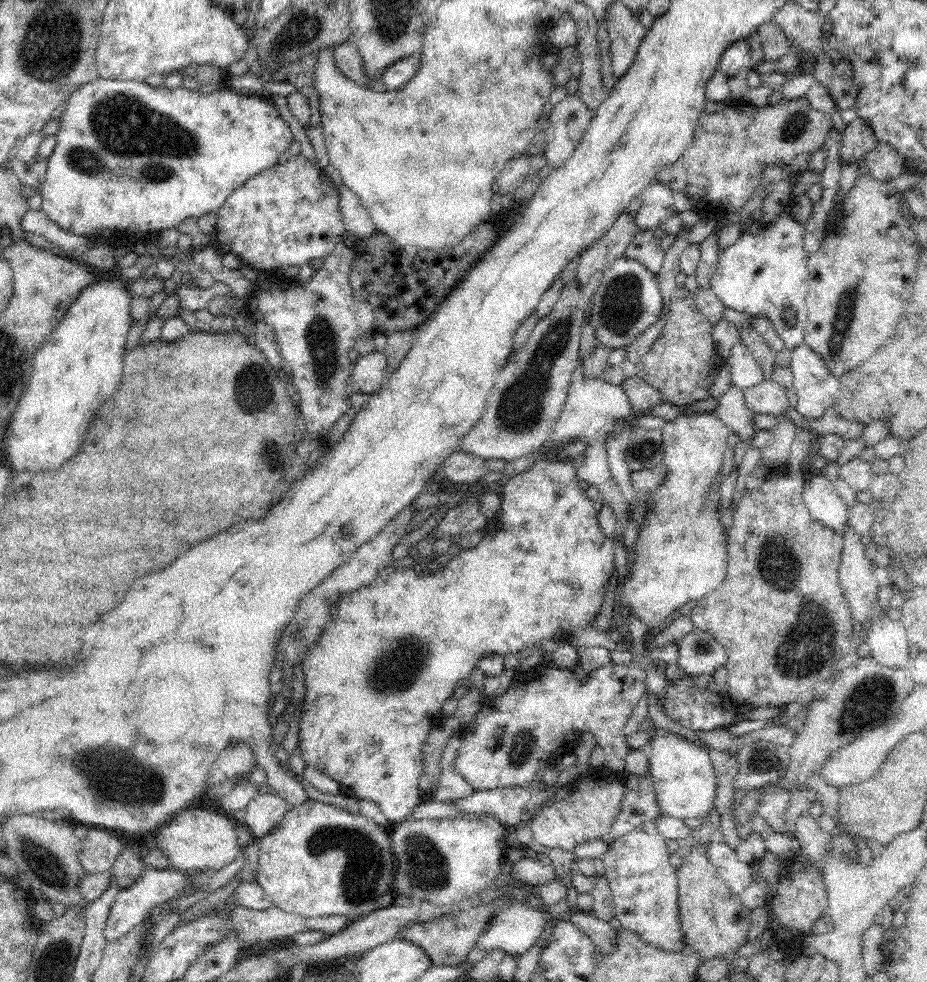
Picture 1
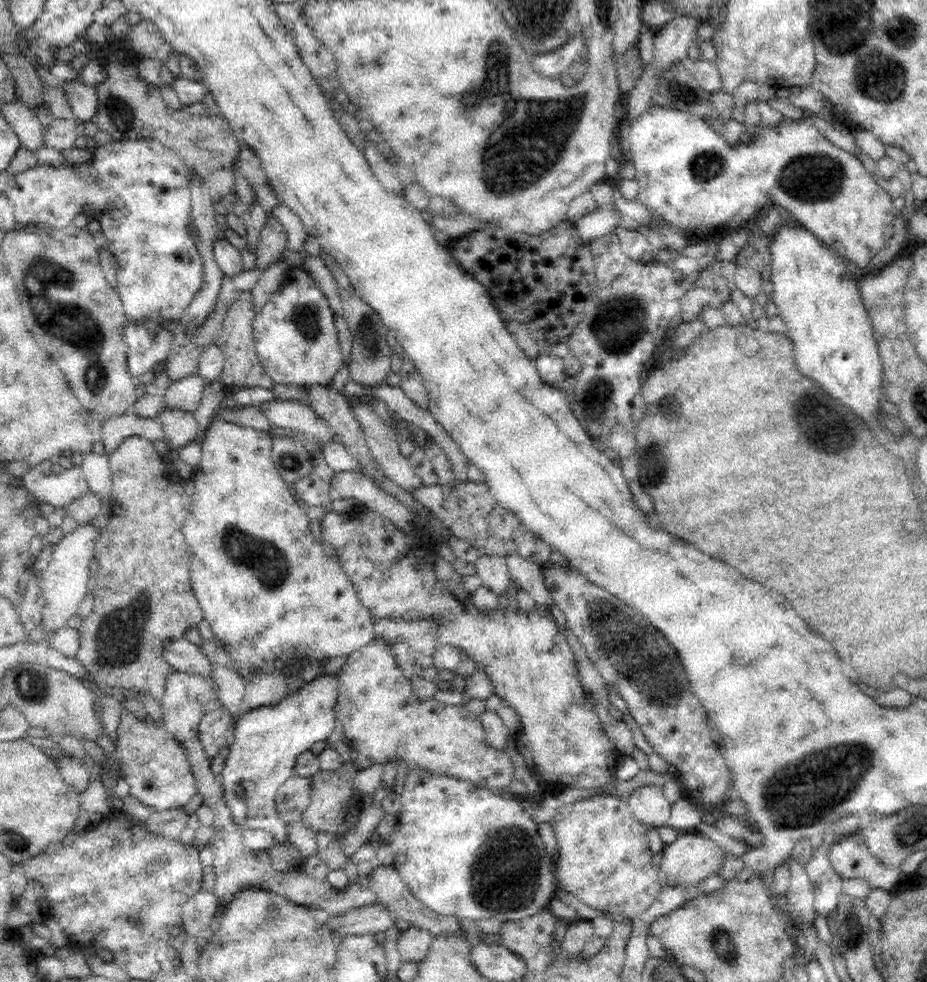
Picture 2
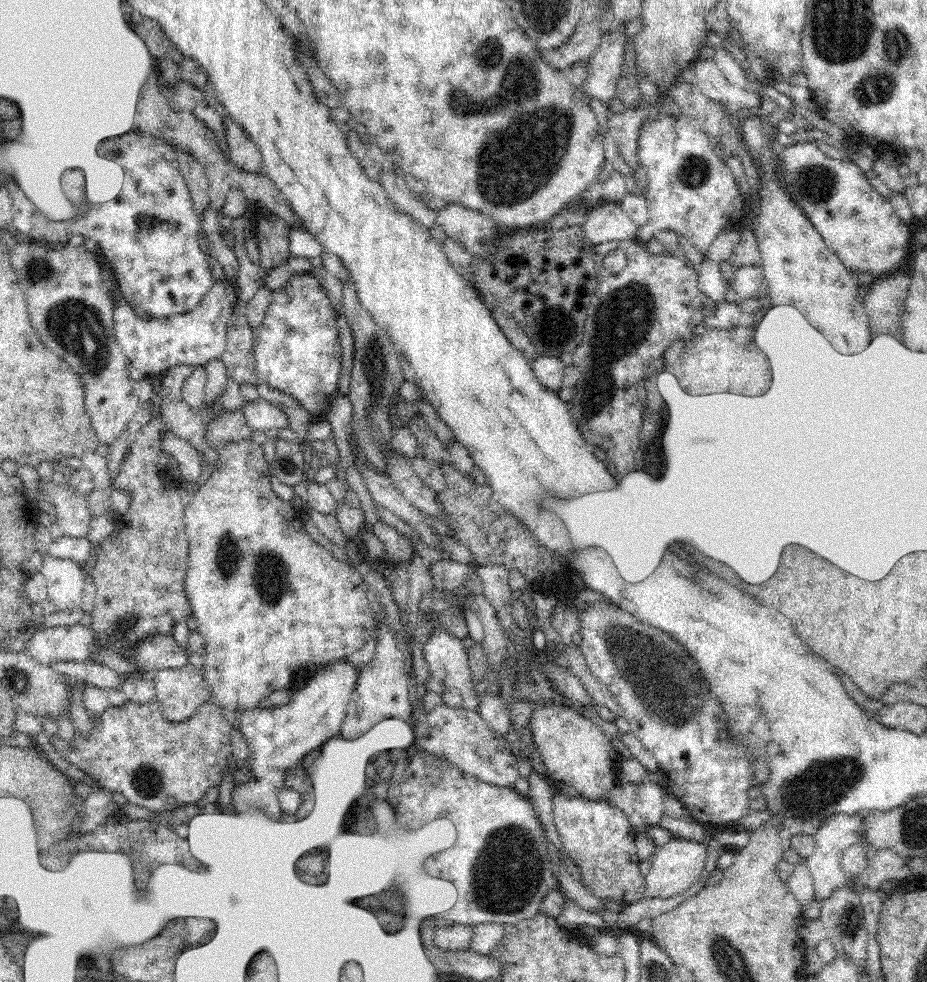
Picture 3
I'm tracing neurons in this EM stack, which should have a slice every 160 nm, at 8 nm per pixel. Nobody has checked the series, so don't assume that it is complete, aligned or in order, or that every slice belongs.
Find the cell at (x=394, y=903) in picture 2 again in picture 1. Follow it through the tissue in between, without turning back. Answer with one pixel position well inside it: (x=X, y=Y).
(x=447, y=940)

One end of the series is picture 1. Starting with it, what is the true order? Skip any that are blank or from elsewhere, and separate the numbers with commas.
1, 2, 3

